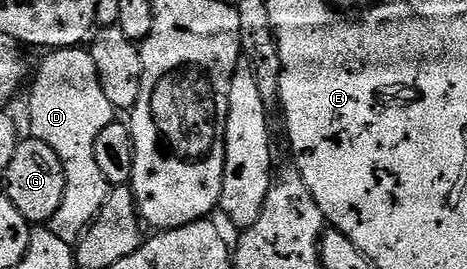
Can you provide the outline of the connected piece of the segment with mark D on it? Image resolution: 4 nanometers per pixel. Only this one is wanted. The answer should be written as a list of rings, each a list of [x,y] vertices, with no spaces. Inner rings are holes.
[[[65,46],[62,50],[52,50],[47,58],[38,66],[38,75],[29,83],[30,86],[30,130],[29,137],[40,140],[60,156],[60,164],[64,168],[64,200],[60,200],[60,208],[56,216],[48,223],[48,228],[60,236],[60,240],[74,244],[86,233],[95,216],[104,208],[104,200],[111,192],[110,181],[100,172],[96,164],[96,139],[108,124],[116,121],[116,111],[108,104],[108,96],[104,96],[104,88],[100,88],[100,80],[96,72],[96,63],[92,61],[89,49],[82,46]]]

